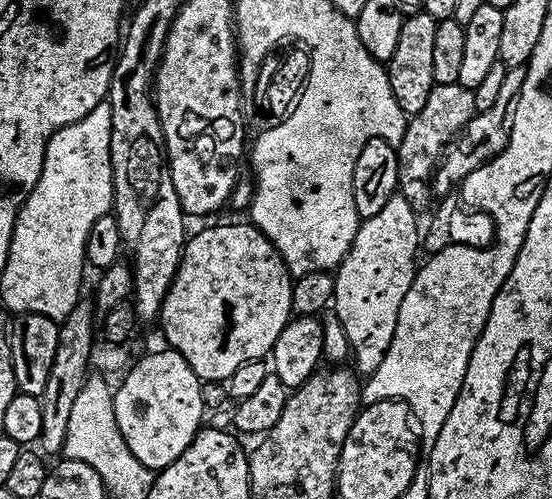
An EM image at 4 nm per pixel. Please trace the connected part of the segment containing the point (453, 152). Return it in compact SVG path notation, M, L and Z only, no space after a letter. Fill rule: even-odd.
M506 68L503 78L503 87L499 90L495 102L487 110L478 112L467 122L467 126L461 131L456 141L445 150L441 163L433 178L433 191L438 197L450 195L479 166L483 166L489 160L493 160L507 146L511 138L511 126L513 125L513 105L517 103L517 96L521 93L525 68Z

